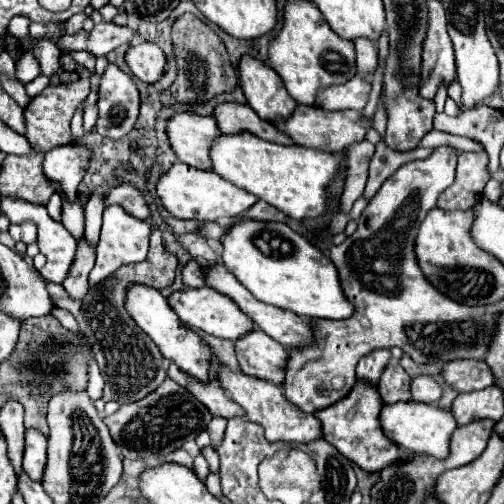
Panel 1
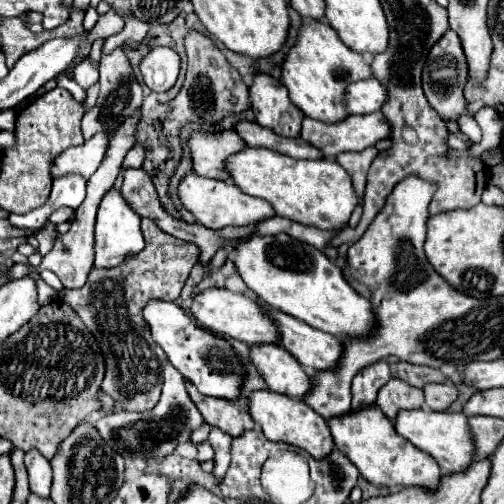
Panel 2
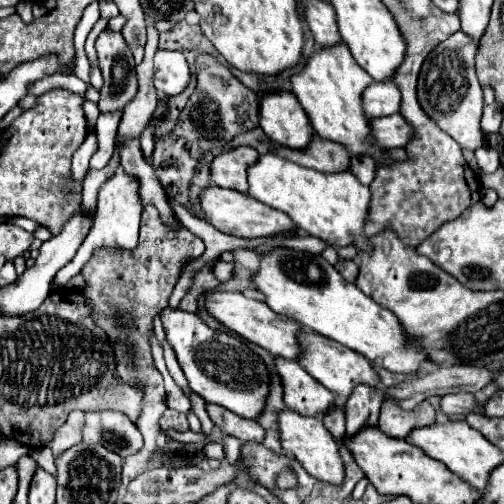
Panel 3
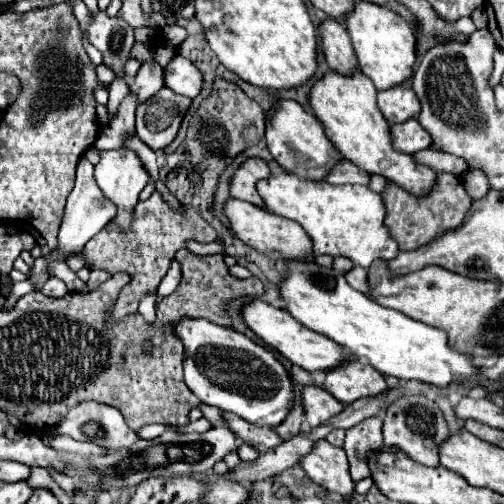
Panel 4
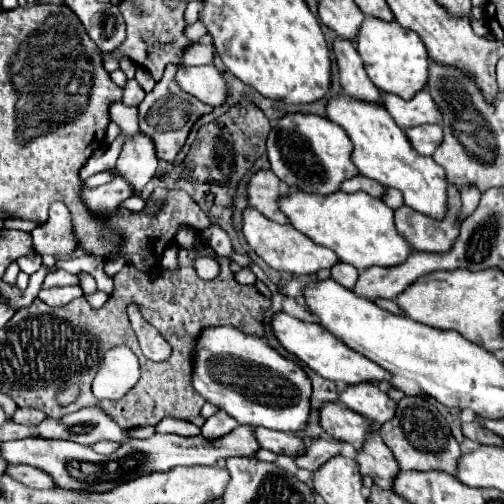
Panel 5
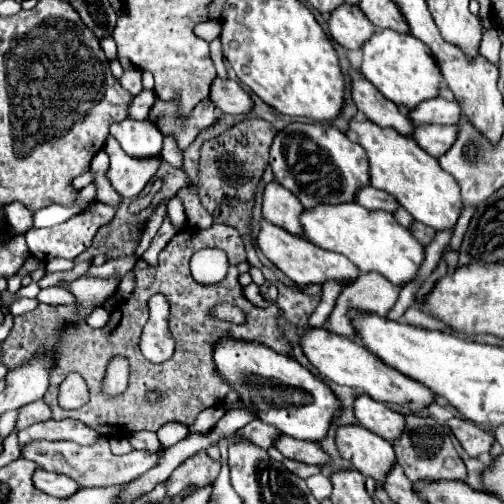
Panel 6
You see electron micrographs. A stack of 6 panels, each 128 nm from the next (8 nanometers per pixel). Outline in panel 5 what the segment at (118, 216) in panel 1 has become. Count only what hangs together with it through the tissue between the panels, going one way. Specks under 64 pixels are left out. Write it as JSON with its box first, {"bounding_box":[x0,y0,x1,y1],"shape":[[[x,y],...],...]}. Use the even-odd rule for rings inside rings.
{"bounding_box":[38,132,158,306],"shape":[[[140,132],[134,138],[124,142],[124,148],[112,170],[90,176],[85,184],[90,188],[95,188],[100,184],[108,184],[116,176],[120,176],[120,178],[128,180],[128,184],[132,184],[132,188],[136,192],[140,192],[154,178],[156,162],[158,162],[158,158],[156,158],[152,140]],[[62,286],[62,288],[48,288],[48,290],[40,290],[38,298],[44,300],[50,306],[64,306],[68,304],[72,298],[82,296],[82,290],[78,286]]]}

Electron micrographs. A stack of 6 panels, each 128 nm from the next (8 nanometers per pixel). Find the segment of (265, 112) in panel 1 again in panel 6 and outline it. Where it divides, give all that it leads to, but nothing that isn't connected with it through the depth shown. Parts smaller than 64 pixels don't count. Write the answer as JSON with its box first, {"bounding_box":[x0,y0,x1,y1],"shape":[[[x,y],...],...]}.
{"bounding_box":[270,122,370,208],"shape":[[[292,122],[280,130],[270,148],[270,166],[274,178],[292,194],[296,194],[304,208],[350,202],[352,196],[370,182],[368,160],[362,146],[352,142],[336,126],[320,122]]]}

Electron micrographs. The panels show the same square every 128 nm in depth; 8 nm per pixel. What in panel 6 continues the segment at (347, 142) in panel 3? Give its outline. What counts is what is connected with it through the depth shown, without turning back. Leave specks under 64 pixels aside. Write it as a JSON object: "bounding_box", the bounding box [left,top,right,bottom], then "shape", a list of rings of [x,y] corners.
{"bounding_box":[350,120,462,230],"shape":[[[350,120],[350,130],[356,132],[358,144],[364,148],[370,164],[370,184],[378,190],[392,194],[414,220],[432,226],[434,230],[454,228],[462,212],[460,188],[446,170],[440,168],[438,160],[428,156],[412,138],[400,136],[394,128],[380,128],[372,120]]]}

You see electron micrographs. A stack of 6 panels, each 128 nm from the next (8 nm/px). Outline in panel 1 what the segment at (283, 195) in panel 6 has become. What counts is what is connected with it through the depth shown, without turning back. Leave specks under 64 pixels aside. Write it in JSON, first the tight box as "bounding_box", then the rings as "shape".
{"bounding_box":[166,110,220,170],"shape":[[[190,110],[178,112],[168,118],[166,134],[180,162],[200,170],[210,168],[210,144],[220,134],[210,116],[200,116]]]}

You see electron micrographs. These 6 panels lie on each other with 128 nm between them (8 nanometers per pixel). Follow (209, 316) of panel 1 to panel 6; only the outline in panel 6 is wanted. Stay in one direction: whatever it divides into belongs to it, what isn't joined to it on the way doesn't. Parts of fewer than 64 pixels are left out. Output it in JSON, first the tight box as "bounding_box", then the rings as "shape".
{"bounding_box":[300,328,434,412],"shape":[[[306,328],[304,334],[300,336],[300,346],[302,346],[306,358],[310,360],[310,364],[322,376],[332,380],[334,384],[344,384],[344,386],[356,388],[368,396],[376,396],[376,400],[380,400],[380,402],[396,402],[396,404],[408,408],[410,412],[418,412],[422,406],[428,406],[430,402],[434,402],[434,394],[426,386],[422,386],[420,382],[414,382],[408,376],[400,374],[398,370],[382,364],[382,360],[378,360],[364,346],[360,346],[358,342],[354,342],[350,338],[336,336],[334,332],[328,332],[324,328]]]}

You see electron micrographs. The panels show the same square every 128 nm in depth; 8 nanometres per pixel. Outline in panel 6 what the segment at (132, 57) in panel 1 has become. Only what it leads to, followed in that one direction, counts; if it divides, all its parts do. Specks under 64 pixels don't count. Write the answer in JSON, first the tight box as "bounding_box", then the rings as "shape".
{"bounding_box":[210,78,252,114],"shape":[[[214,78],[210,84],[210,100],[224,114],[248,114],[252,110],[250,96],[234,80]]]}

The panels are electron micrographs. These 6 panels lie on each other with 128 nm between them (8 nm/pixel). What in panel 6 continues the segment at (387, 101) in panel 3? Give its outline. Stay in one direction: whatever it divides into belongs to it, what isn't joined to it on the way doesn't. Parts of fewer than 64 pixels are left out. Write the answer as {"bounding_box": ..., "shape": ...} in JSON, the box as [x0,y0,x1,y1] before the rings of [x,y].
{"bounding_box":[408,96,460,124],"shape":[[[438,96],[436,100],[424,100],[420,108],[408,110],[408,118],[418,124],[456,124],[460,118],[460,106],[456,100]]]}

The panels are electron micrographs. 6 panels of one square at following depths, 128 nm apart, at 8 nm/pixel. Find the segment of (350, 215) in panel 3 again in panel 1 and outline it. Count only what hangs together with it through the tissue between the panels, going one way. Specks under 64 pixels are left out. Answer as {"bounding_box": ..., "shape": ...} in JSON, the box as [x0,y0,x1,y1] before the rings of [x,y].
{"bounding_box":[210,132,338,220],"shape":[[[236,132],[236,134],[220,134],[210,148],[212,170],[222,176],[224,180],[248,190],[250,194],[258,196],[260,200],[280,208],[294,220],[302,218],[316,218],[320,216],[326,206],[326,186],[336,176],[338,160],[328,154],[320,152],[318,148],[304,148],[304,146],[284,146],[272,144],[252,132]]]}

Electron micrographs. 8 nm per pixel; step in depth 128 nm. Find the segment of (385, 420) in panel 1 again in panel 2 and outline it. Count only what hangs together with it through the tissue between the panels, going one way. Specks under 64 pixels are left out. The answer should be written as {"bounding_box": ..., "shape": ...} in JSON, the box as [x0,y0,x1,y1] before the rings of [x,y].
{"bounding_box":[394,408,474,472],"shape":[[[418,408],[418,410],[400,410],[394,420],[394,428],[402,438],[412,442],[416,448],[428,452],[438,462],[442,472],[458,472],[472,462],[472,452],[474,452],[466,420],[468,418],[464,414]]]}

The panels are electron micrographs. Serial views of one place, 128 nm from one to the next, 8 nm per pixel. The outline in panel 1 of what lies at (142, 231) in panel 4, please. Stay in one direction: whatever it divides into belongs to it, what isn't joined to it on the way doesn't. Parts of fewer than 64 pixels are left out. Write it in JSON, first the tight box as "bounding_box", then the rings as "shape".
{"bounding_box":[46,230,178,410],"shape":[[[152,230],[148,258],[140,264],[122,266],[114,276],[110,276],[102,284],[90,288],[86,298],[80,300],[80,302],[70,300],[70,296],[66,294],[62,284],[52,284],[52,282],[46,280],[46,288],[48,288],[48,296],[50,296],[52,304],[56,308],[64,308],[64,310],[72,312],[80,330],[86,334],[86,338],[92,344],[92,352],[98,360],[102,378],[106,382],[102,398],[94,402],[98,410],[108,400],[116,400],[118,404],[130,404],[130,402],[142,400],[146,394],[150,394],[154,388],[158,388],[164,382],[168,362],[164,362],[156,344],[136,326],[136,322],[124,310],[124,292],[126,292],[128,284],[134,284],[134,282],[148,284],[148,286],[158,288],[158,290],[170,286],[172,280],[174,280],[176,264],[178,264],[176,256],[166,252],[164,246],[162,246],[160,230]]]}

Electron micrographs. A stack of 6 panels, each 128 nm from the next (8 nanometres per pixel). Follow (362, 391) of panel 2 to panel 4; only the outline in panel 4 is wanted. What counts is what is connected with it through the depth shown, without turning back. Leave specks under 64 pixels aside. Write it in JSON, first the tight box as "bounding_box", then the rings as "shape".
{"bounding_box":[344,416,382,482],"shape":[[[376,416],[364,418],[360,424],[346,430],[344,450],[350,462],[350,474],[354,482],[370,476],[366,454],[374,448],[382,448],[382,420]]]}

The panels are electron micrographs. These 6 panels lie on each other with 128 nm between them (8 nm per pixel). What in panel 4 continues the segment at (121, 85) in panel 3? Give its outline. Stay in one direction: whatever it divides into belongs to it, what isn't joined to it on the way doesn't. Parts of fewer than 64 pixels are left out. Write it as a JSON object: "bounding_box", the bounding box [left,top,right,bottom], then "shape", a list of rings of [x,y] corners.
{"bounding_box":[88,12,134,78],"shape":[[[96,12],[88,34],[90,42],[104,54],[104,66],[112,68],[116,78],[126,78],[124,64],[128,62],[134,44],[132,28],[118,16],[108,18],[106,12]]]}

